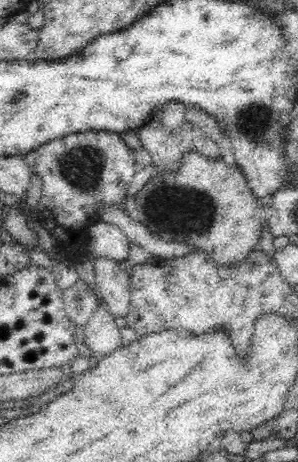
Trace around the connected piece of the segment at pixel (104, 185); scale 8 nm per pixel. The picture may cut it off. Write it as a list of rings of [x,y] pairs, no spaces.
[[[93,130],[86,131],[84,133],[66,135],[62,138],[52,139],[52,141],[48,141],[48,143],[42,145],[42,147],[39,147],[38,149],[29,152],[24,156],[26,164],[29,165],[31,172],[34,174],[38,174],[38,176],[42,176],[42,196],[40,197],[37,206],[37,210],[39,213],[38,219],[40,220],[41,225],[46,228],[46,230],[48,230],[48,233],[54,236],[54,239],[59,242],[59,246],[62,247],[62,249],[60,249],[60,252],[64,251],[64,256],[66,255],[66,253],[68,253],[68,251],[77,252],[74,259],[78,260],[82,256],[81,251],[86,248],[89,235],[89,227],[91,225],[94,225],[96,222],[101,221],[99,207],[105,205],[118,206],[120,201],[124,197],[126,197],[126,191],[128,191],[128,187],[130,187],[130,183],[132,183],[137,169],[135,169],[134,166],[134,163],[136,162],[134,153],[133,151],[130,151],[129,146],[126,145],[123,136],[124,135],[122,134],[116,134],[113,132]]]

